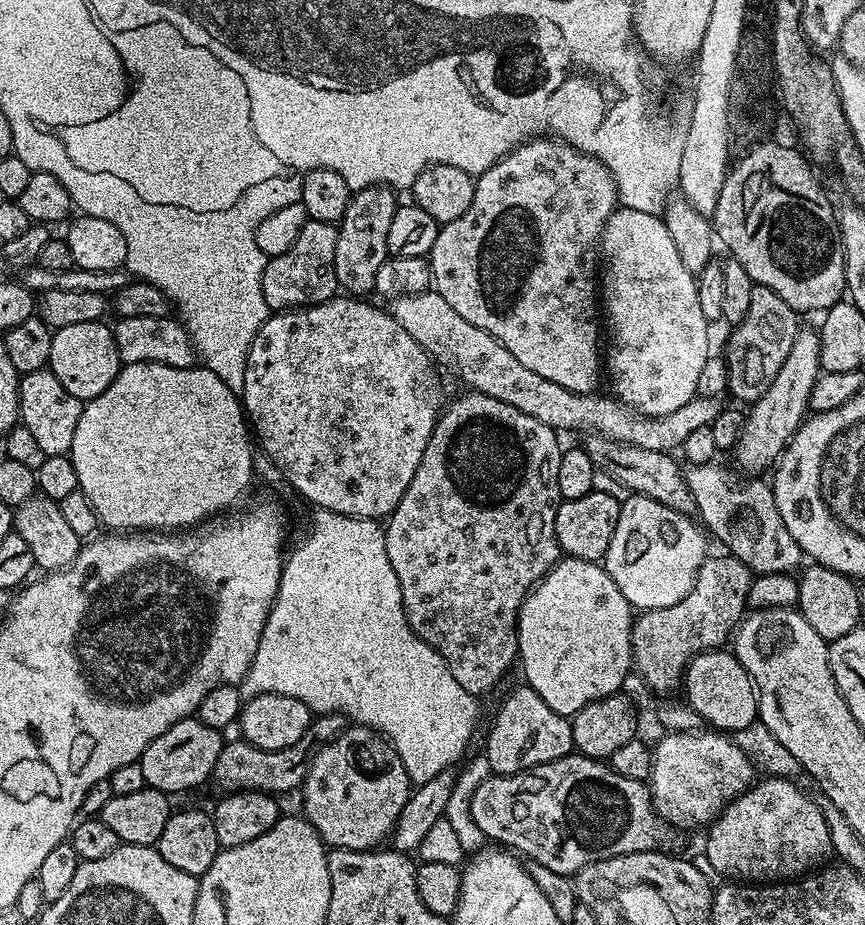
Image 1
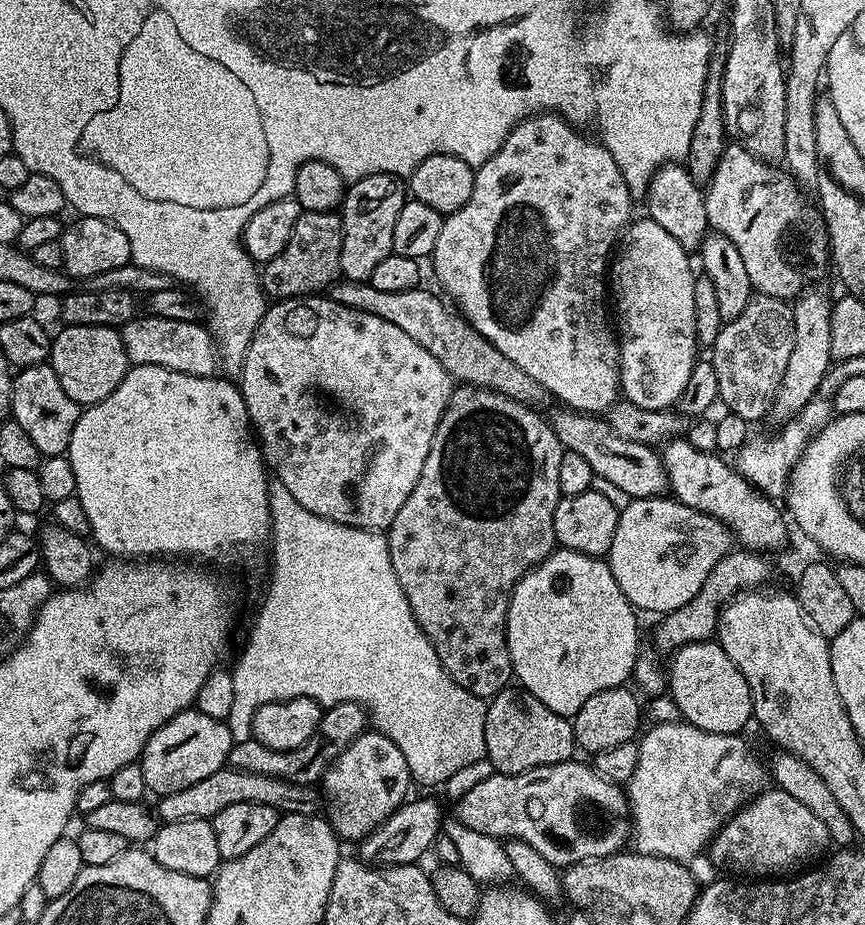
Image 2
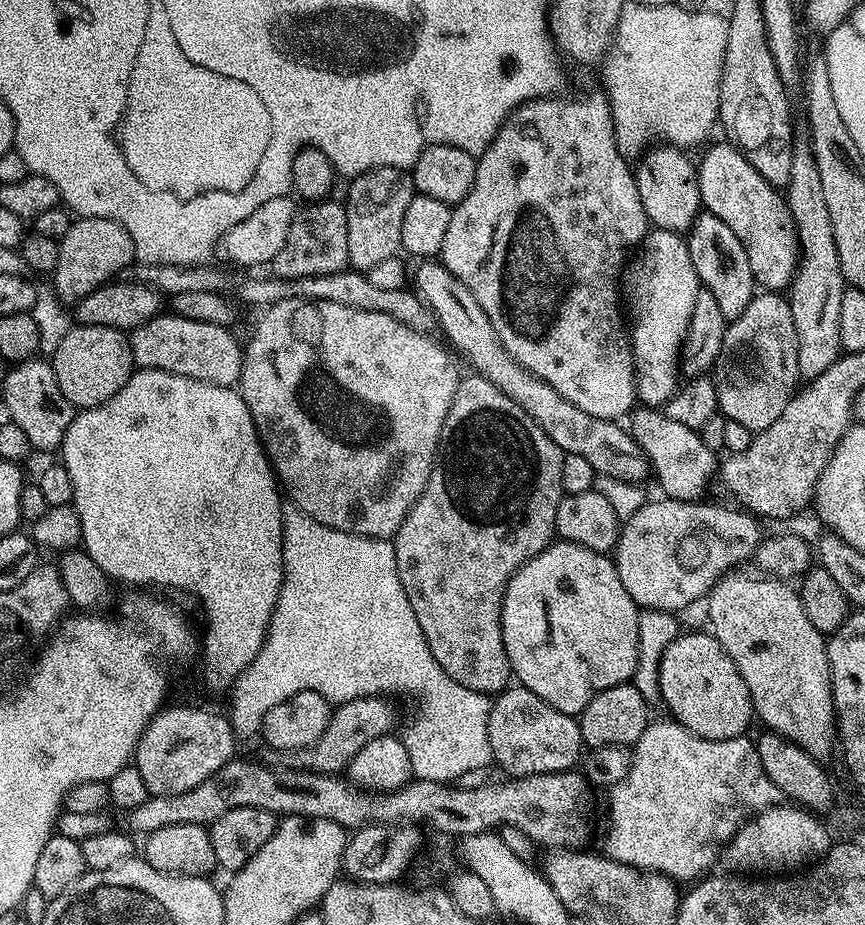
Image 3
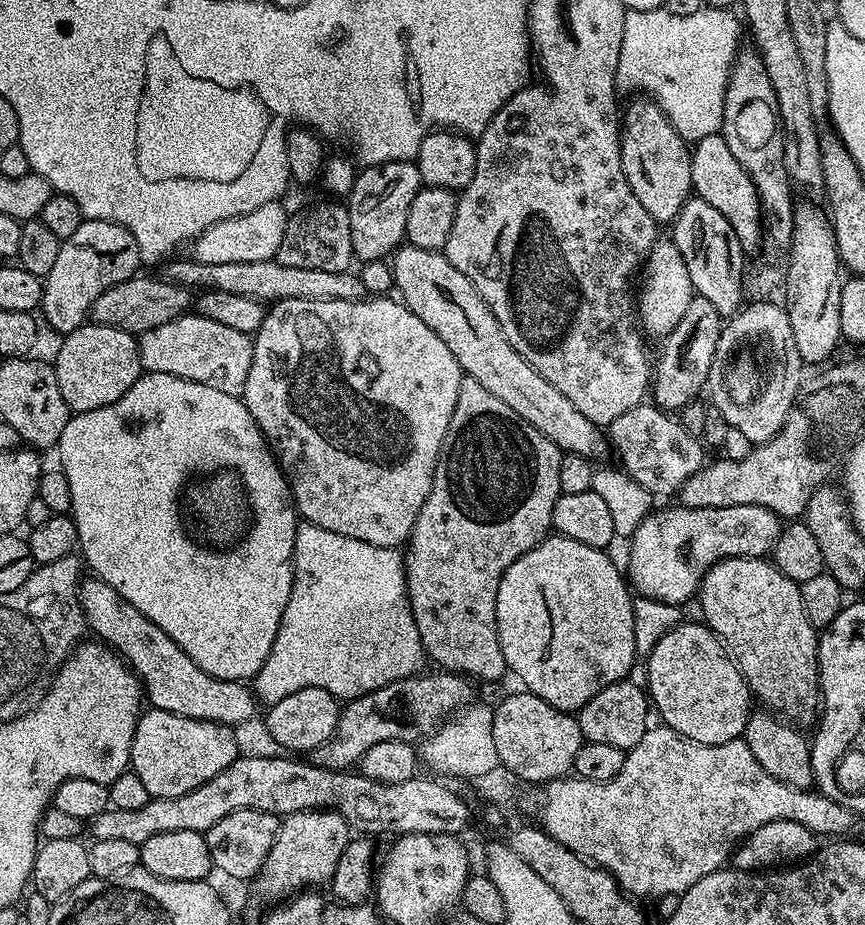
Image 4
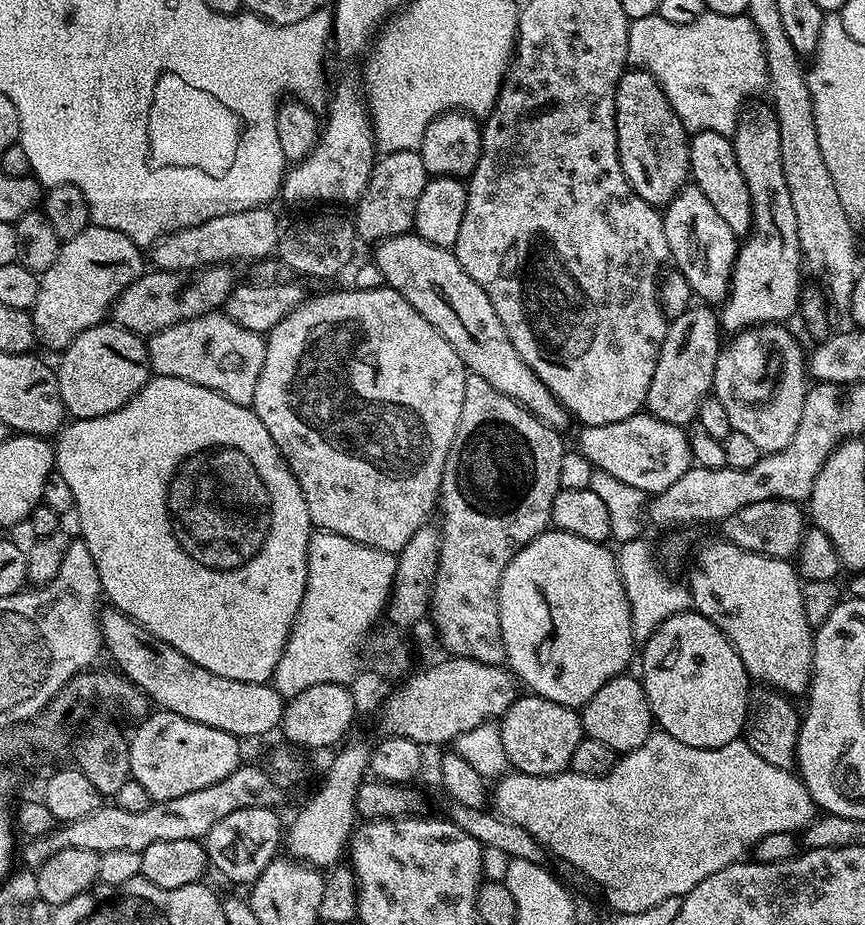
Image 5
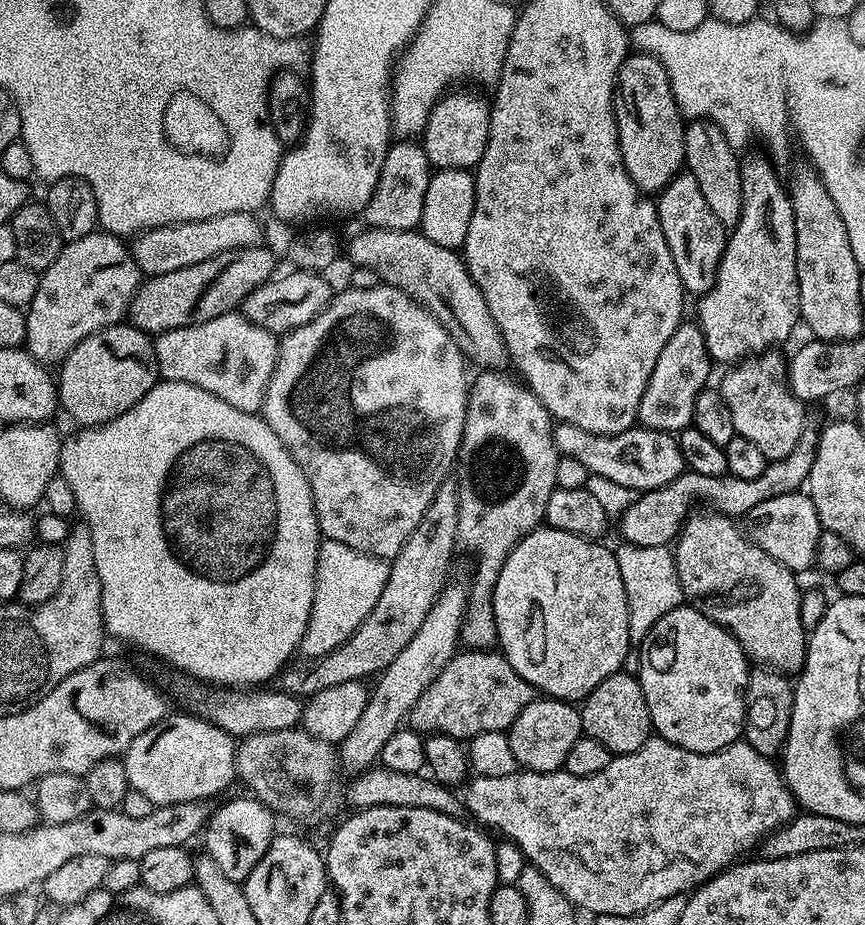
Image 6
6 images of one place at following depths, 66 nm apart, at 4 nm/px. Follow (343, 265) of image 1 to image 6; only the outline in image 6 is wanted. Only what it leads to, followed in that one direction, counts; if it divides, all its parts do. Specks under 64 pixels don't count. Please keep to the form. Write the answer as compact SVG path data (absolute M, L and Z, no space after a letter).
M404 138L396 143L389 147L382 162L378 186L374 186L374 194L363 210L362 219L369 228L389 228L406 232L419 229L422 202L426 202L426 186L434 169L428 162L423 143L412 138Z

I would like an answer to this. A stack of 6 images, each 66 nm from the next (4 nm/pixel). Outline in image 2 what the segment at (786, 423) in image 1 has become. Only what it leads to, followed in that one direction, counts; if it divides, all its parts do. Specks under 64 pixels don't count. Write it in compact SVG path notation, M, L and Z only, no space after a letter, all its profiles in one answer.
M805 290L792 304L794 314L794 350L790 353L790 362L786 365L786 374L782 374L780 389L772 403L771 415L783 422L791 416L797 416L820 391L820 383L826 378L828 369L832 367L832 351L830 350L830 318L833 301L828 300L824 292Z

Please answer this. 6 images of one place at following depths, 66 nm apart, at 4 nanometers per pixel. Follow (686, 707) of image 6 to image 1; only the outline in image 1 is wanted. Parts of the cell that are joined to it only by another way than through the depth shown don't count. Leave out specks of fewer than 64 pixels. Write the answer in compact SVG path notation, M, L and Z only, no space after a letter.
M728 650L700 652L684 669L682 692L688 695L687 707L699 714L701 721L725 734L735 734L757 723L756 687L738 658Z

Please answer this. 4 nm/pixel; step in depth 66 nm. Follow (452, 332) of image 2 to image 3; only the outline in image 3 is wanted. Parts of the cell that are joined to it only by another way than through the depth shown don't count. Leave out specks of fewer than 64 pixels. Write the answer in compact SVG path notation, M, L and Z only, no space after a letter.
M345 270L334 274L318 274L317 276L299 276L296 280L284 280L280 276L265 274L248 274L240 284L240 296L248 304L267 306L283 300L321 300L334 302L338 306L350 306L354 310L381 312L398 318L406 326L419 332L431 333L434 328L432 312L420 301L415 291L407 287L402 290L378 290L370 282L368 275L355 270Z

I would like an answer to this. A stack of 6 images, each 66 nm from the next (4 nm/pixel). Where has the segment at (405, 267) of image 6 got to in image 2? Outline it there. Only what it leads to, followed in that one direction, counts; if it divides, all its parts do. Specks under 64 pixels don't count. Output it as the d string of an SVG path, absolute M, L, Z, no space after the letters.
M575 410L560 411L564 412L556 412L550 416L554 434L558 434L558 442L567 451L582 454L582 458L590 462L593 476L606 478L634 500L660 498L669 491L664 457L653 445L630 442L614 434L607 419L599 415L585 414Z

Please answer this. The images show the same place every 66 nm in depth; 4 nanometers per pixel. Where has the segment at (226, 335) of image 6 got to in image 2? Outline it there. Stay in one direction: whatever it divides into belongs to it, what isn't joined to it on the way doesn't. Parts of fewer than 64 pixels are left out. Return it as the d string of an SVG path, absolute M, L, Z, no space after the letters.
M138 314L130 322L126 322L119 329L122 346L126 346L129 365L135 366L162 366L168 372L176 370L182 374L195 376L214 376L218 372L218 349L212 333L203 323L197 321L175 321L169 318L160 318L151 314Z

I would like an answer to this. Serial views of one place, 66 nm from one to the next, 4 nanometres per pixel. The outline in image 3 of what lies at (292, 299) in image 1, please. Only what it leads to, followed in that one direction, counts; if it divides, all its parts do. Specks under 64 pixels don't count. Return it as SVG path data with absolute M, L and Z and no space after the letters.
M336 198L308 202L297 211L296 217L290 222L290 230L286 234L286 242L282 250L274 254L270 265L271 275L280 276L284 280L296 280L299 276L317 276L318 274L334 274L345 271L349 267L348 251L346 250L346 210L343 203Z

